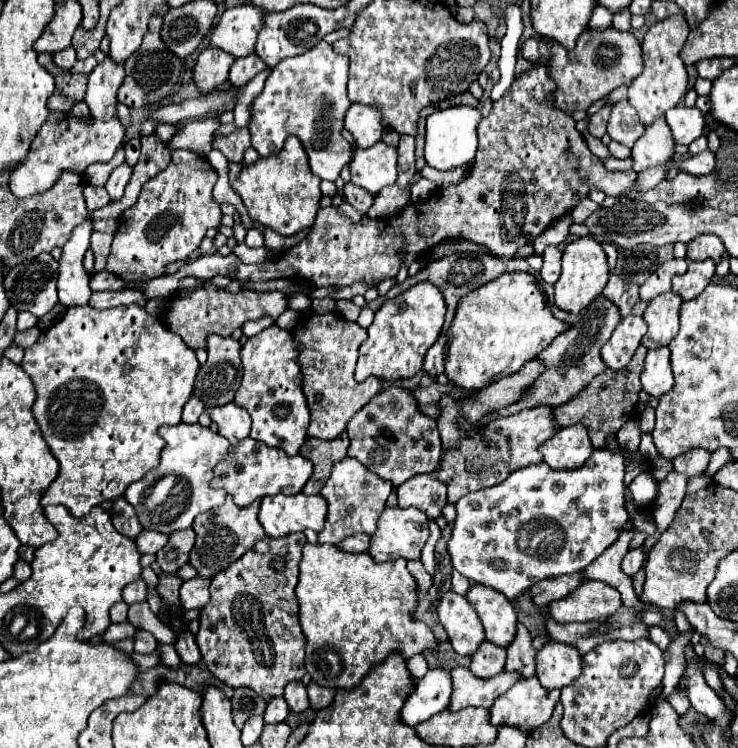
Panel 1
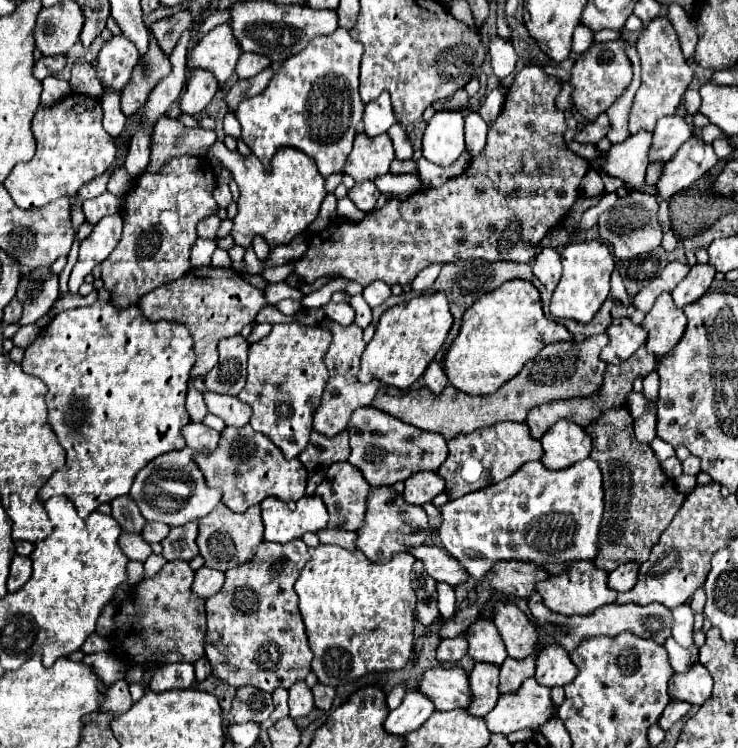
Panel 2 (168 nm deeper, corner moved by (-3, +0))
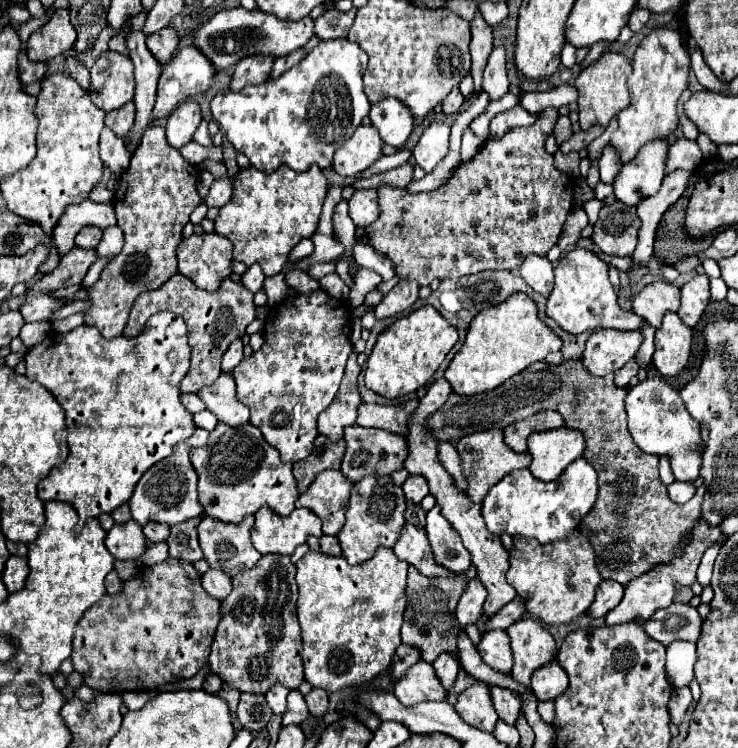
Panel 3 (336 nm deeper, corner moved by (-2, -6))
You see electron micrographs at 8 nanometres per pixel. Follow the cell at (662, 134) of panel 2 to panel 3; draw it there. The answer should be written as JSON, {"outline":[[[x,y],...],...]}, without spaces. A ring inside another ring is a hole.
{"outline":[[[655,140],[645,144],[637,158],[625,164],[613,180],[613,194],[619,202],[627,206],[637,206],[643,198],[653,196],[661,182],[665,170],[669,142]]]}

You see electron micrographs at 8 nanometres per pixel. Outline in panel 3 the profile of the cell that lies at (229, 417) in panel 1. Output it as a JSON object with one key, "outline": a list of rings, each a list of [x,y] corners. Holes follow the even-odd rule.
{"outline":[[[221,372],[211,386],[201,388],[199,398],[205,402],[207,410],[217,416],[217,420],[229,426],[249,422],[249,408],[235,398],[235,380],[227,372]]]}

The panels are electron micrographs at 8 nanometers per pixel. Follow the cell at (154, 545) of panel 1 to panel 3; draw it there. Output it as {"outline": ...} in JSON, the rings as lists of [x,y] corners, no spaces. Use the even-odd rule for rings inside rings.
{"outline":[[[149,522],[147,526],[143,526],[143,534],[147,536],[149,542],[163,542],[169,536],[169,526],[159,522]]]}

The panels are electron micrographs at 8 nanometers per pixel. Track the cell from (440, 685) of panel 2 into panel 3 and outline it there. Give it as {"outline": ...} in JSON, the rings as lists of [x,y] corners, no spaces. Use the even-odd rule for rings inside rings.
{"outline":[[[425,660],[415,662],[407,674],[395,682],[395,696],[401,704],[419,704],[421,700],[441,700],[445,702],[445,690],[437,680],[433,666]]]}

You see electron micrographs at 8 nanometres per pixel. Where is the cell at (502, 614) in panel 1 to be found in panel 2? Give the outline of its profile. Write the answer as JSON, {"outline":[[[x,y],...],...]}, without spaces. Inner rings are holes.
{"outline":[[[494,600],[494,624],[506,644],[506,652],[510,658],[526,658],[536,650],[538,632],[532,620],[508,600]]]}

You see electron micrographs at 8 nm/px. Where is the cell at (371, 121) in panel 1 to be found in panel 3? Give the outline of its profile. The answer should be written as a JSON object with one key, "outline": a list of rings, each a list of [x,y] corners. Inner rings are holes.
{"outline":[[[385,98],[373,104],[369,118],[371,118],[371,124],[377,128],[381,140],[395,148],[407,142],[415,126],[415,116],[411,114],[411,110],[393,98]]]}

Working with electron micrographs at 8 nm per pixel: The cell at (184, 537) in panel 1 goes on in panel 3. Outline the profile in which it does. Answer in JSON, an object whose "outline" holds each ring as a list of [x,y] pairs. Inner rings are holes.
{"outline":[[[191,518],[183,524],[171,526],[171,534],[169,534],[169,556],[171,558],[181,558],[181,560],[189,560],[191,564],[203,558],[199,540],[197,540],[197,524],[201,522],[201,518]]]}

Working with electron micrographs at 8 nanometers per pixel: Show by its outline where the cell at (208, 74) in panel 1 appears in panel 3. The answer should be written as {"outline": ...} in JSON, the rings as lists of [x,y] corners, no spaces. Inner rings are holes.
{"outline":[[[187,100],[167,118],[167,126],[165,126],[167,144],[177,150],[183,148],[185,144],[189,144],[193,140],[193,134],[195,134],[199,122],[201,122],[199,104],[193,100]]]}

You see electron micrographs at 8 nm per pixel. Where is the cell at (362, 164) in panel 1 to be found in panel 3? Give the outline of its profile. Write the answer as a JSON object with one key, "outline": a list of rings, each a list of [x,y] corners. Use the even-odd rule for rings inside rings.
{"outline":[[[359,126],[355,134],[337,148],[333,160],[335,172],[347,178],[365,172],[377,158],[381,158],[381,144],[383,142],[373,126]]]}

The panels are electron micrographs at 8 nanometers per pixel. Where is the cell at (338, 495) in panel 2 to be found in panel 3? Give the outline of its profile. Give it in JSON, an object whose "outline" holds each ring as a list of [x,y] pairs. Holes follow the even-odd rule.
{"outline":[[[339,470],[319,472],[313,484],[297,498],[297,508],[307,508],[323,522],[323,534],[337,536],[345,524],[345,508],[353,482],[345,480]]]}

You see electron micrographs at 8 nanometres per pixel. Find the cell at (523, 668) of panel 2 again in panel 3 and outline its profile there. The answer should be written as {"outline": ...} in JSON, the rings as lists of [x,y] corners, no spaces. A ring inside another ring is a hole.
{"outline":[[[493,686],[491,688],[491,702],[495,706],[495,712],[499,714],[499,720],[503,720],[505,724],[513,726],[517,716],[519,716],[521,700],[517,700],[517,696],[513,692],[509,692],[507,688]]]}

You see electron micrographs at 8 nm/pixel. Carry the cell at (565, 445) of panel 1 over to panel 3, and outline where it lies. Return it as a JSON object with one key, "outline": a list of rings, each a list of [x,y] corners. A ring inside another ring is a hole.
{"outline":[[[567,426],[535,432],[527,438],[527,452],[531,454],[529,470],[543,482],[557,480],[563,470],[585,450],[581,432]]]}

